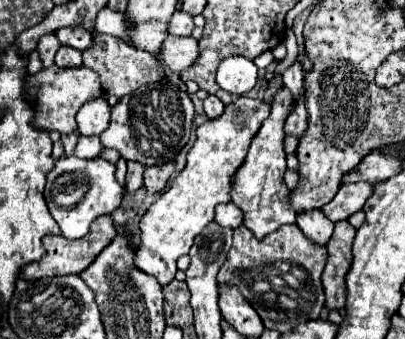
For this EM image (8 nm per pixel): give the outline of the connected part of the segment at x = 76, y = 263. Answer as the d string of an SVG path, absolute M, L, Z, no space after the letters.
M102 216L96 218L90 226L90 232L84 238L78 240L66 240L62 236L48 236L44 238L44 248L46 254L42 256L42 260L32 262L28 266L24 266L22 270L22 278L44 278L44 276L66 276L66 274L80 274L82 270L86 270L86 266L90 266L94 262L94 258L114 240L116 236L116 228L112 222L112 216Z

